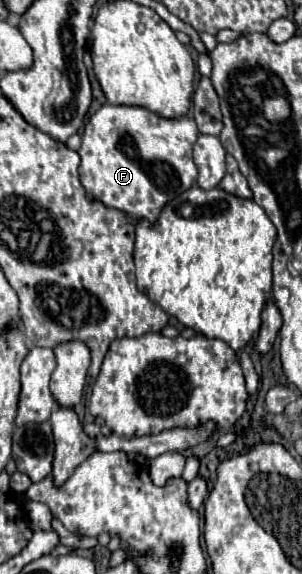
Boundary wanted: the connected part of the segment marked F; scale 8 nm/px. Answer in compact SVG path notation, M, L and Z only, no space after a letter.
M107 103L89 117L81 137L79 175L87 195L129 213L135 221L141 217L155 221L167 201L197 181L193 145L199 131L197 123L187 115L165 119L145 107Z

